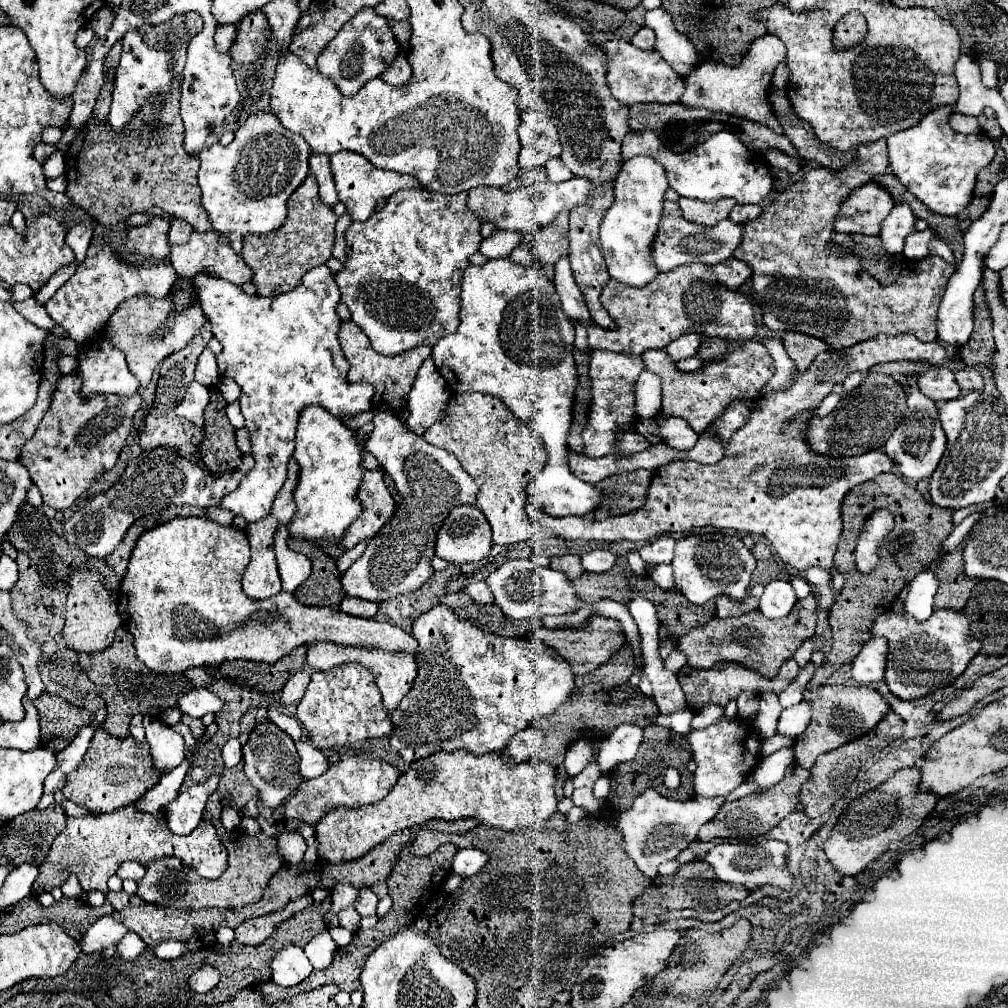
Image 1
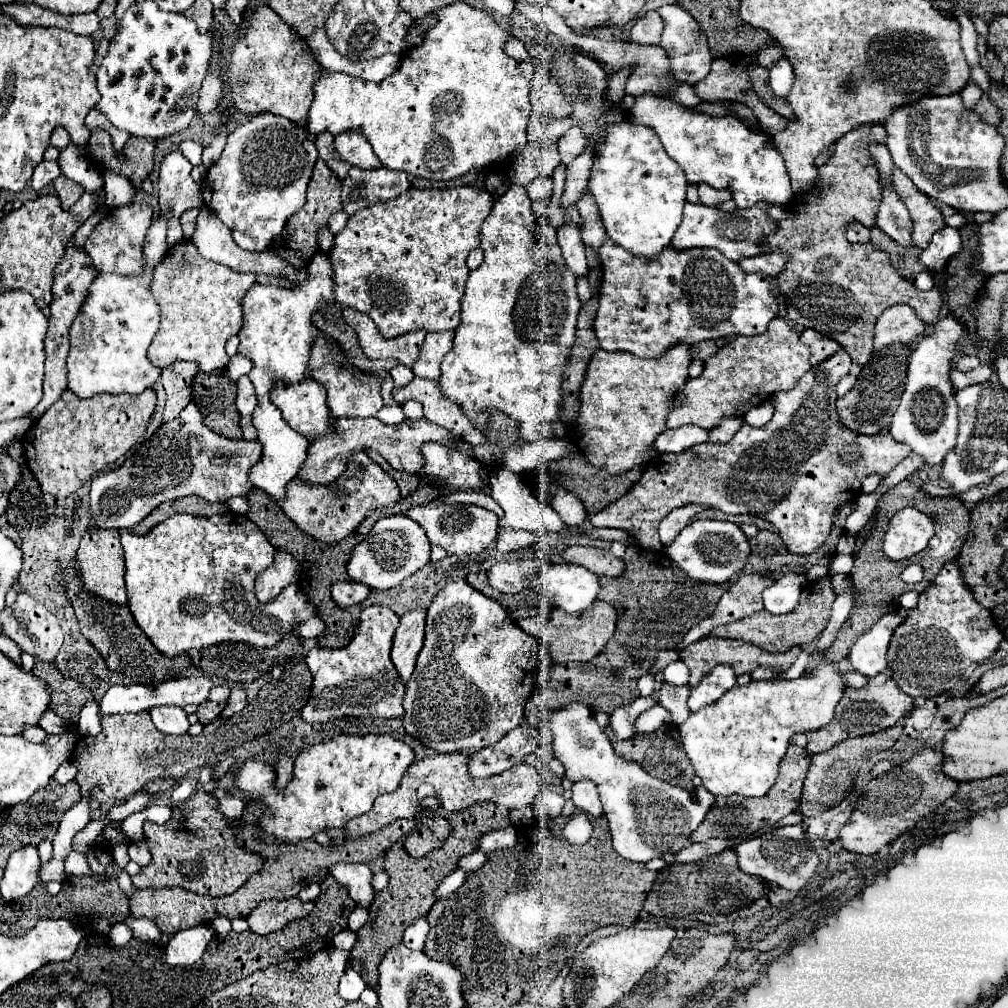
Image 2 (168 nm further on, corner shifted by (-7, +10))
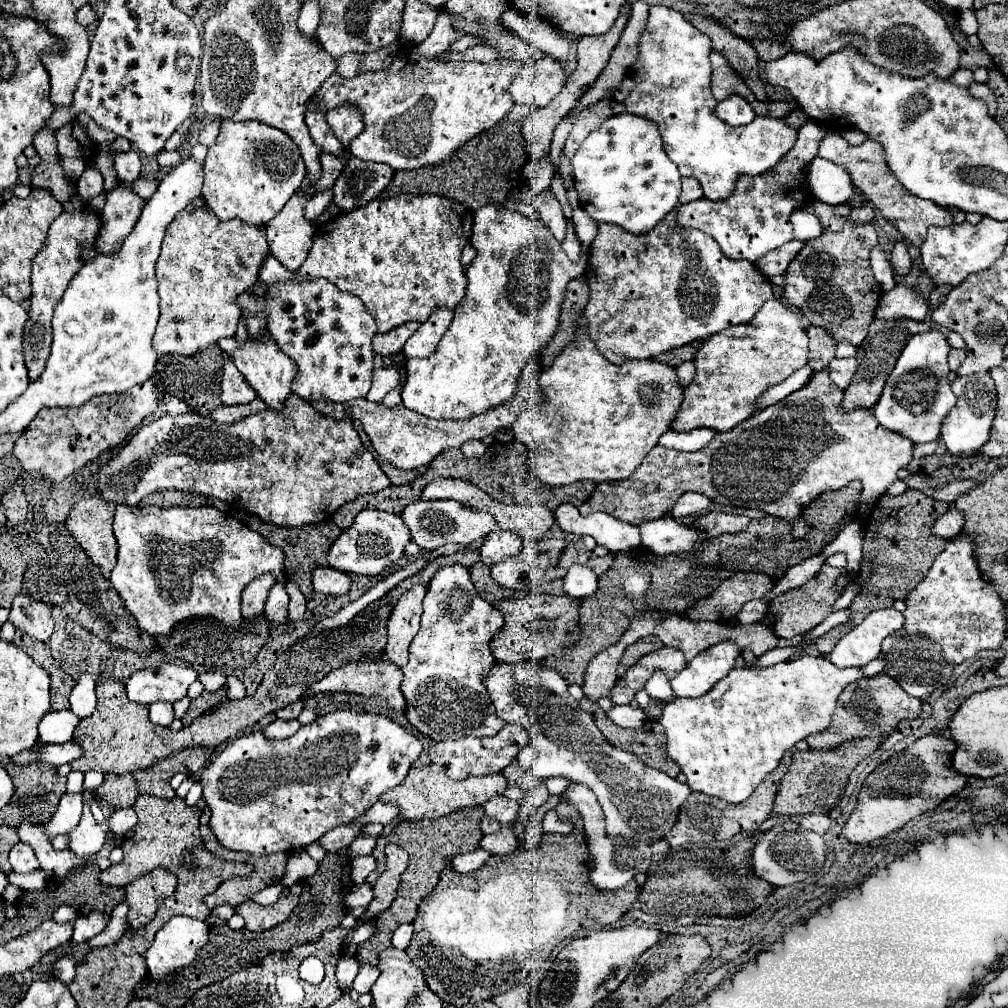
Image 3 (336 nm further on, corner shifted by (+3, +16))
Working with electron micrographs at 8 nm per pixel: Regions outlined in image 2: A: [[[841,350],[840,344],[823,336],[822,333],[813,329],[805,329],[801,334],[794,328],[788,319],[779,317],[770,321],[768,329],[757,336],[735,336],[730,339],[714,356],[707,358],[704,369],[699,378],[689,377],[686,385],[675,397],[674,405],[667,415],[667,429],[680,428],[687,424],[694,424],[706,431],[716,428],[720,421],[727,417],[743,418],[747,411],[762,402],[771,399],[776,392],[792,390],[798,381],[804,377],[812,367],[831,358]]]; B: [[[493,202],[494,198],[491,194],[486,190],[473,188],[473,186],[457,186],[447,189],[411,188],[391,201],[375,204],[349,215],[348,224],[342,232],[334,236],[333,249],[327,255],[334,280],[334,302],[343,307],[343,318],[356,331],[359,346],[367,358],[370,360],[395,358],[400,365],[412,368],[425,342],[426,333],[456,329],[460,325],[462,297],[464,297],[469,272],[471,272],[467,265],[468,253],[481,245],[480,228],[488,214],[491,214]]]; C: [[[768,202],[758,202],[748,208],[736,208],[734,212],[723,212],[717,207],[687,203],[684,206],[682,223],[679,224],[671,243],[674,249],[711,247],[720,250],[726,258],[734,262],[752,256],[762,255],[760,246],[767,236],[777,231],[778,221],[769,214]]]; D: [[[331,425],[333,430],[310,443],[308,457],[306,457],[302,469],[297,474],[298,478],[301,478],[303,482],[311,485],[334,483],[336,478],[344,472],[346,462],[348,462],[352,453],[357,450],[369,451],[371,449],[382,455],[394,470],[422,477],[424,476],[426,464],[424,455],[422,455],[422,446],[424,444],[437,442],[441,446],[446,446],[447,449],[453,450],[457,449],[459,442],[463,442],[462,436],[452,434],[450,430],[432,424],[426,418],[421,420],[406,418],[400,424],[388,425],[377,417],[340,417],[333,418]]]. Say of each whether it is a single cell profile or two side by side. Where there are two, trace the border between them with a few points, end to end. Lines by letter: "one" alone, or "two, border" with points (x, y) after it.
A: two, border (800, 334), (799, 338), (809, 348), (810, 355), (808, 360), (813, 366)
B: two, border (343, 309), (352, 307), (365, 313), (377, 330), (387, 338), (416, 329), (426, 332)
C: one
D: one

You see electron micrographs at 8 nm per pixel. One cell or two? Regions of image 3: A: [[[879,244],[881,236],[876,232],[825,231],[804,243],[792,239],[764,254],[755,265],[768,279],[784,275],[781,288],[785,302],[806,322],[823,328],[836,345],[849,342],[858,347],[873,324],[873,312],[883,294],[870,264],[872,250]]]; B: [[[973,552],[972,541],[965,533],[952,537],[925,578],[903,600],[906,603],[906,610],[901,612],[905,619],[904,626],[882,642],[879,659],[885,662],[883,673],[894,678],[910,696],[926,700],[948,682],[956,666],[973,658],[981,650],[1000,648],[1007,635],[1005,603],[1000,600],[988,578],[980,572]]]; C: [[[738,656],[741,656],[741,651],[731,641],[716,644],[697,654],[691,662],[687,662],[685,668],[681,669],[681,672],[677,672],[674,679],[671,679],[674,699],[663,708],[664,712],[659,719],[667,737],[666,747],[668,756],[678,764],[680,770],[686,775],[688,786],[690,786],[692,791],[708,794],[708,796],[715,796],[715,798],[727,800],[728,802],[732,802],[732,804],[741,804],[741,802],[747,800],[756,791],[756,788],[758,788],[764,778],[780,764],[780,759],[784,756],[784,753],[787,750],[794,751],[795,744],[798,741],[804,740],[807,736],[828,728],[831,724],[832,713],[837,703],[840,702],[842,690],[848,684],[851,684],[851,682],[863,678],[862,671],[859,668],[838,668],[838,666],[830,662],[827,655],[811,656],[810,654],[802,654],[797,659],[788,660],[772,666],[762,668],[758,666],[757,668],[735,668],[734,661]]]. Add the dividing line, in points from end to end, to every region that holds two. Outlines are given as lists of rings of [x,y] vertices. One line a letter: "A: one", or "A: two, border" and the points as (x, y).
A: two, border (803, 243), (787, 264), (783, 274)
B: one
C: two, border (734, 667), (701, 695), (674, 698)

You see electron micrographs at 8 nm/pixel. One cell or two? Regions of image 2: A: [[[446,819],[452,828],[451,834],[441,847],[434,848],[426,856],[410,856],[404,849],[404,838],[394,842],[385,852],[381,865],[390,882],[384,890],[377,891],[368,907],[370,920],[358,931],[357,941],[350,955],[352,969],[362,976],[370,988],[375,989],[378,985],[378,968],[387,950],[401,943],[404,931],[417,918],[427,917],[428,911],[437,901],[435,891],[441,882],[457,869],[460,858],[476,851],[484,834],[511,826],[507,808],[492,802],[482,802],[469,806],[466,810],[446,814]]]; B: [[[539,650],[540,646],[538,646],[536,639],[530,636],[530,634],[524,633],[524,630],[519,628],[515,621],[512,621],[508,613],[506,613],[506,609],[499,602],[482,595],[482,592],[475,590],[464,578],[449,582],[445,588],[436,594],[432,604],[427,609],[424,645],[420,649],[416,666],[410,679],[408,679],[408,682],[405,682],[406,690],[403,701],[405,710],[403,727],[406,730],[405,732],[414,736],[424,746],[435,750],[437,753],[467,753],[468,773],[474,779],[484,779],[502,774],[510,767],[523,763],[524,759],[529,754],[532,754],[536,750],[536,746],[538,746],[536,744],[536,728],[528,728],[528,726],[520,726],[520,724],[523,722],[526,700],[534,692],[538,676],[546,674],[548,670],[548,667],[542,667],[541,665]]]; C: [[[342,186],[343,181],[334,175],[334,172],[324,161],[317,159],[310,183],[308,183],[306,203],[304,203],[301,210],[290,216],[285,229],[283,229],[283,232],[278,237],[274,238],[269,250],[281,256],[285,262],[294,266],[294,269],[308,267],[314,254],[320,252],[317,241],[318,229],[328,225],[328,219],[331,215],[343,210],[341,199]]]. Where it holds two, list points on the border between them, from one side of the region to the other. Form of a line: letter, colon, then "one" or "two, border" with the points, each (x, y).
A: one
B: two, border (519, 726), (510, 729), (491, 745), (467, 753)
C: one

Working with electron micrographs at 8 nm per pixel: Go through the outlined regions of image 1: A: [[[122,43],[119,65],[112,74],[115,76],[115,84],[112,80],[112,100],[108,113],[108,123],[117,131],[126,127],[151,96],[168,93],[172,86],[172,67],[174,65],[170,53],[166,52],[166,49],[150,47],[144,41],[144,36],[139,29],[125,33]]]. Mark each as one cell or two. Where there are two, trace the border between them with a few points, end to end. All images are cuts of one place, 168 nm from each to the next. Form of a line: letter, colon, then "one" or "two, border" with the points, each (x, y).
A: one

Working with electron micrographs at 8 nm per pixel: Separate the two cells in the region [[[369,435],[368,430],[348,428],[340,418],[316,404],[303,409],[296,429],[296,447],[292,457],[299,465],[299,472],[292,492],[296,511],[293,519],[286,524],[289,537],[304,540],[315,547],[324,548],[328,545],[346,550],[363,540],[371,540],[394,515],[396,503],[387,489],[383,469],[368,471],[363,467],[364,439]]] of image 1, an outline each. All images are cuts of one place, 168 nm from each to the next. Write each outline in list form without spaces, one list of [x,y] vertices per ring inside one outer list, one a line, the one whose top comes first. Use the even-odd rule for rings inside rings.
[[[316,404],[303,409],[296,429],[296,447],[292,457],[299,465],[299,472],[292,492],[296,511],[293,519],[286,524],[289,537],[304,540],[315,547],[324,548],[328,545],[344,550],[343,540],[347,529],[364,510],[358,490],[360,484],[363,484],[363,475],[368,472],[368,469],[363,467],[363,458],[364,439],[369,435],[368,430],[348,428],[342,424],[340,418],[332,416],[330,412]]]
[[[383,469],[371,470],[363,475],[358,495],[364,510],[347,529],[343,540],[344,550],[353,548],[363,540],[371,540],[396,510],[396,503],[385,483]]]

